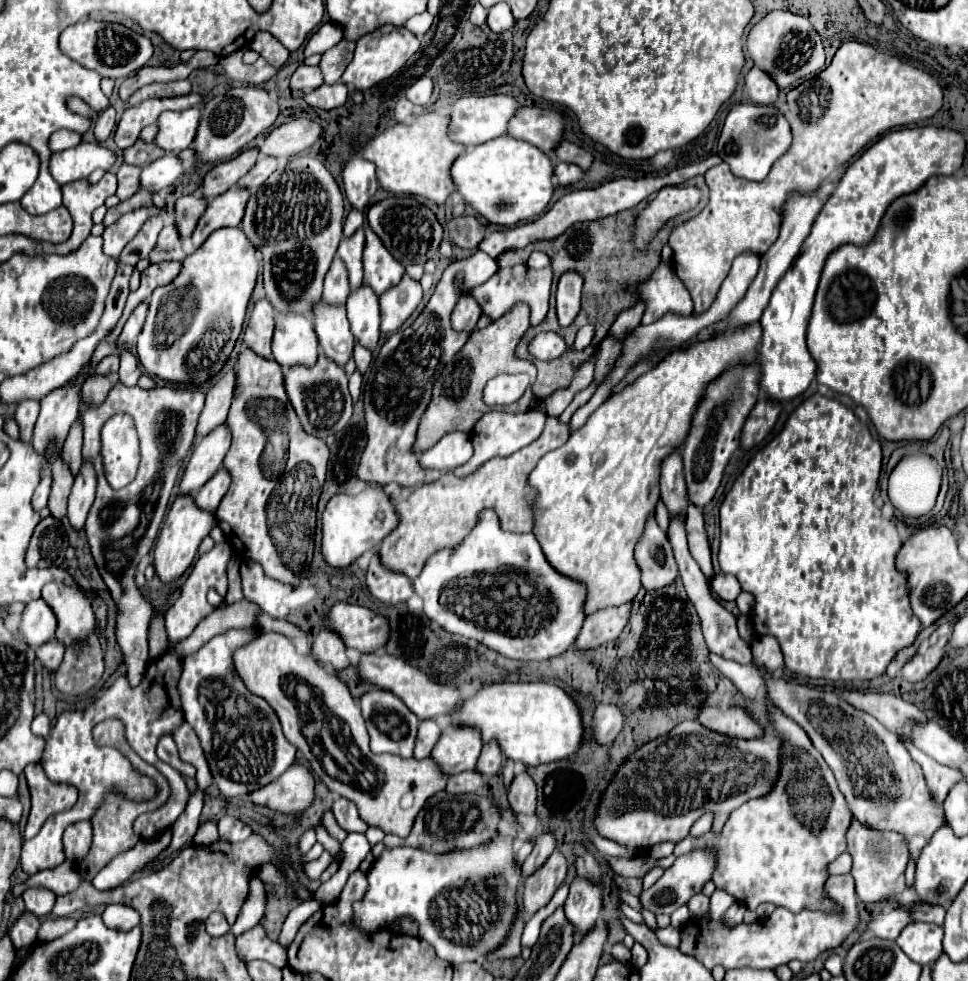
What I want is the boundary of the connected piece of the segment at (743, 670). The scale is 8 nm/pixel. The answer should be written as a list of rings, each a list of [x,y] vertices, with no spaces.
[[[716,654],[710,656],[712,664],[724,674],[728,676],[734,686],[740,690],[740,694],[744,694],[744,700],[752,700],[752,694],[756,694],[756,690],[760,690],[764,686],[760,674],[756,670],[752,670],[752,666],[742,666],[742,664],[736,664],[736,662],[730,662],[726,658],[720,658]]]

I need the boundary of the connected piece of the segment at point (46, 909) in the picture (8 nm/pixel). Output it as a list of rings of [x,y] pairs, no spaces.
[[[30,888],[30,890],[26,890],[24,896],[22,896],[26,910],[28,910],[30,914],[38,916],[38,918],[50,914],[52,904],[54,904],[54,898],[56,898],[56,894],[50,892],[50,890],[46,890],[46,888]]]

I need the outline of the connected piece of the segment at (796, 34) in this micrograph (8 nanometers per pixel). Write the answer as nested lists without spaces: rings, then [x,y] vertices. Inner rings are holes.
[[[772,10],[752,26],[748,34],[748,54],[756,68],[768,72],[774,78],[778,88],[790,88],[798,82],[804,82],[814,74],[820,74],[820,70],[826,66],[826,54],[812,24],[804,16],[792,14],[788,10]]]

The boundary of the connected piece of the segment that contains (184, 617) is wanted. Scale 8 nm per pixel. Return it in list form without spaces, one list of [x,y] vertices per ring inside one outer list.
[[[224,542],[224,544],[218,544],[214,546],[208,554],[200,556],[198,562],[194,564],[188,580],[184,582],[182,586],[182,594],[180,598],[176,600],[176,604],[172,604],[166,612],[166,628],[170,628],[170,642],[176,644],[176,642],[182,642],[184,638],[188,638],[194,628],[214,610],[208,600],[206,600],[206,592],[210,588],[214,590],[226,590],[228,588],[228,574],[226,574],[226,566],[228,566],[228,560],[230,560],[232,552],[230,552],[230,546]]]

